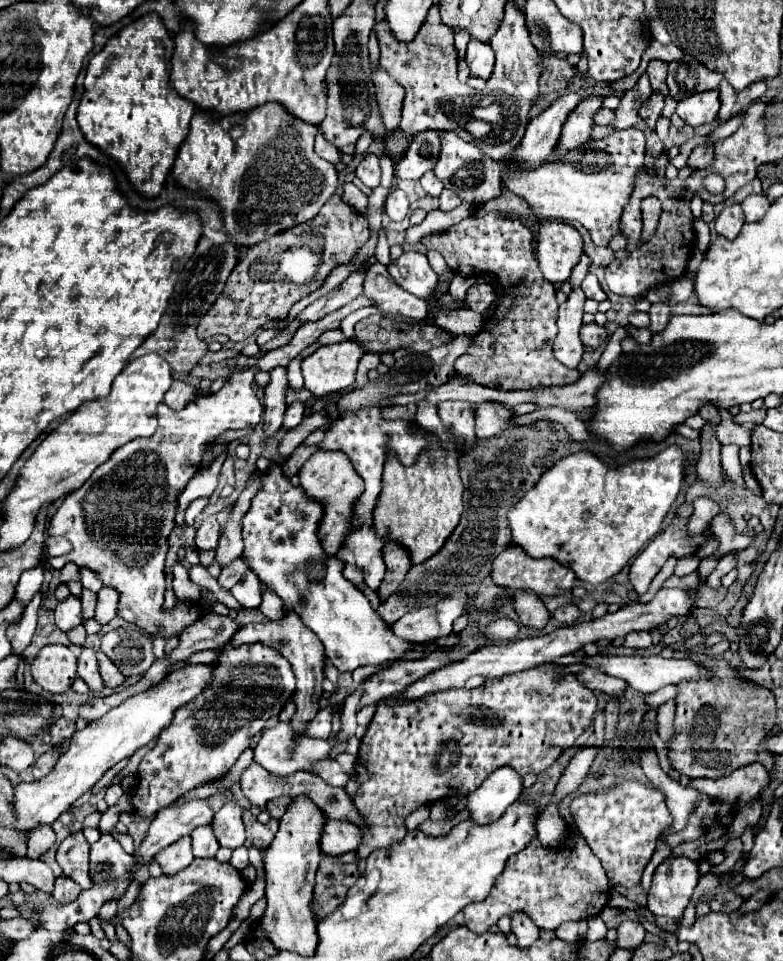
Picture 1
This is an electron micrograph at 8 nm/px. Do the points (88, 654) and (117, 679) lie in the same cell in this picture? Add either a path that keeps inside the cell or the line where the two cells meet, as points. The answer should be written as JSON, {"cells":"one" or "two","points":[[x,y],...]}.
{"cells":"two","points":[[97,651],[97,663],[99,664],[99,671],[102,680],[104,681],[105,687]]}

